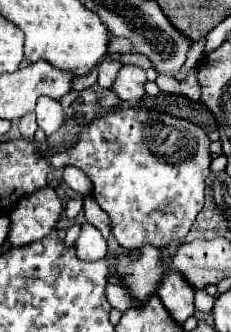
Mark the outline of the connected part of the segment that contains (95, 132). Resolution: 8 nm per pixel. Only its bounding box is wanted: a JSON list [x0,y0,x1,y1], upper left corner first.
[67,108,209,248]

